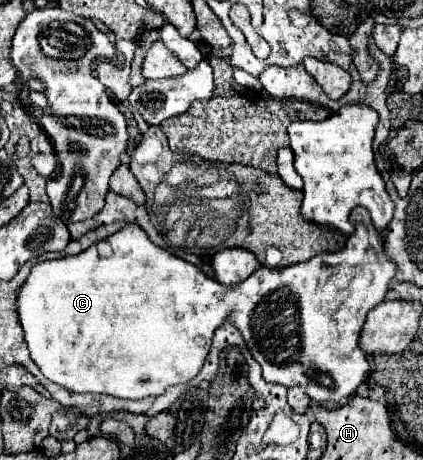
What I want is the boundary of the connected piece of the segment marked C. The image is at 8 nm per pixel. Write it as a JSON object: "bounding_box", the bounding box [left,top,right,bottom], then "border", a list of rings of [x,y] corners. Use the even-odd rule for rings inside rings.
{"bounding_box":[18,208,396,402],"border":[[[354,208],[352,214],[350,214],[350,222],[356,226],[354,234],[348,238],[344,250],[336,252],[336,254],[316,254],[314,258],[306,260],[306,262],[300,262],[300,264],[292,264],[292,266],[286,266],[286,268],[278,268],[278,270],[270,270],[266,266],[260,266],[252,276],[248,276],[244,282],[238,282],[238,284],[232,284],[232,286],[222,286],[218,284],[216,280],[208,278],[200,268],[188,264],[186,260],[170,254],[168,250],[156,246],[152,240],[148,240],[146,232],[142,232],[138,226],[134,224],[128,224],[124,228],[120,228],[118,232],[114,232],[112,236],[106,238],[106,242],[112,246],[112,254],[110,256],[100,256],[98,254],[98,246],[92,244],[88,250],[76,254],[76,256],[66,256],[66,258],[58,258],[58,260],[46,260],[46,262],[38,262],[28,280],[24,282],[24,286],[20,288],[18,292],[18,316],[20,316],[20,324],[22,324],[22,330],[24,330],[24,338],[26,338],[26,344],[30,348],[30,356],[32,360],[36,362],[36,366],[42,370],[42,374],[70,390],[70,392],[92,392],[92,394],[108,394],[108,396],[116,396],[116,398],[126,398],[126,400],[140,400],[140,398],[148,398],[148,396],[160,396],[166,392],[168,386],[176,386],[176,384],[184,384],[188,380],[192,380],[206,356],[208,356],[208,350],[210,350],[210,342],[214,338],[214,330],[222,326],[222,322],[226,320],[226,316],[234,322],[234,326],[242,332],[254,360],[262,366],[262,376],[266,382],[274,382],[274,384],[282,384],[282,386],[304,386],[306,388],[306,394],[316,400],[316,402],[346,402],[354,392],[356,388],[366,380],[368,376],[368,370],[370,370],[370,364],[368,364],[368,358],[366,354],[360,350],[358,346],[358,340],[360,340],[360,332],[362,332],[362,326],[366,322],[366,314],[378,306],[384,296],[386,296],[386,290],[388,290],[388,284],[390,280],[394,278],[396,274],[396,266],[392,262],[386,260],[386,254],[382,250],[384,246],[384,240],[380,236],[378,230],[374,230],[372,222],[370,222],[370,214],[366,214],[366,210],[362,208]]]}

